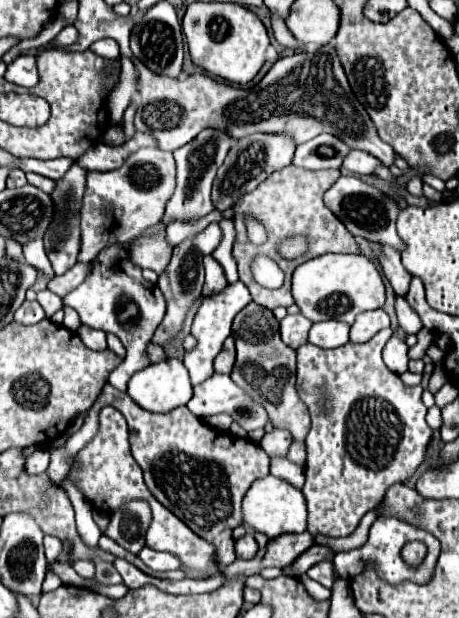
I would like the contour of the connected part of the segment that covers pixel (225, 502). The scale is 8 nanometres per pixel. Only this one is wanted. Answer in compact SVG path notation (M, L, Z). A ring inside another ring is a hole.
M105 384L101 396L89 412L95 418L103 406L115 406L129 424L131 452L143 470L149 492L179 520L183 520L195 534L217 546L217 560L229 566L235 560L233 528L243 526L241 502L253 480L269 474L269 456L249 438L239 438L217 428L211 428L201 418L179 406L167 414L153 414L141 410L129 394Z

